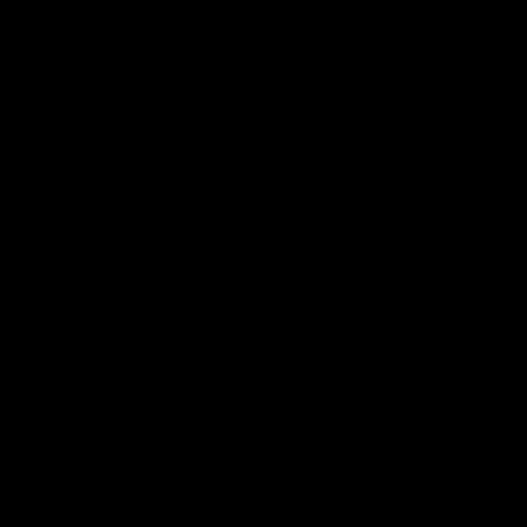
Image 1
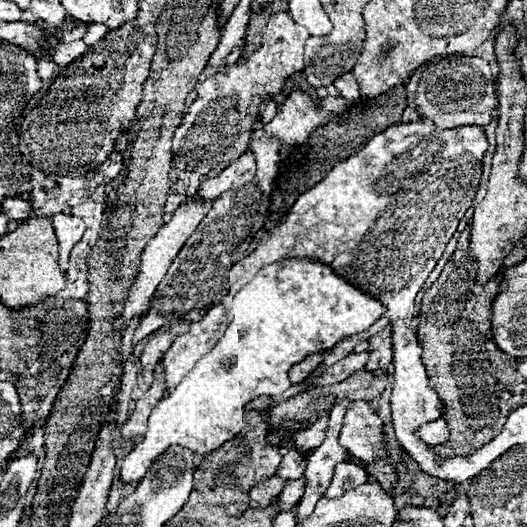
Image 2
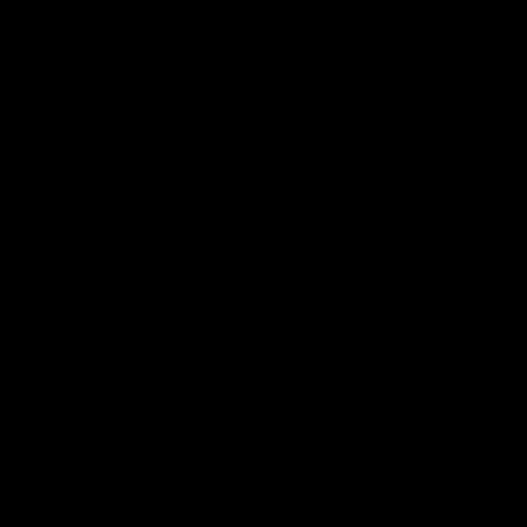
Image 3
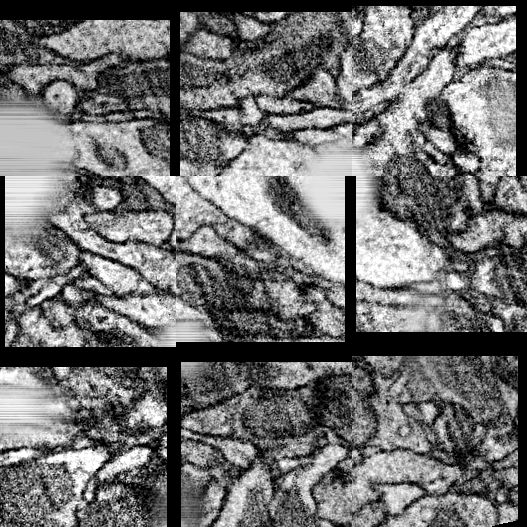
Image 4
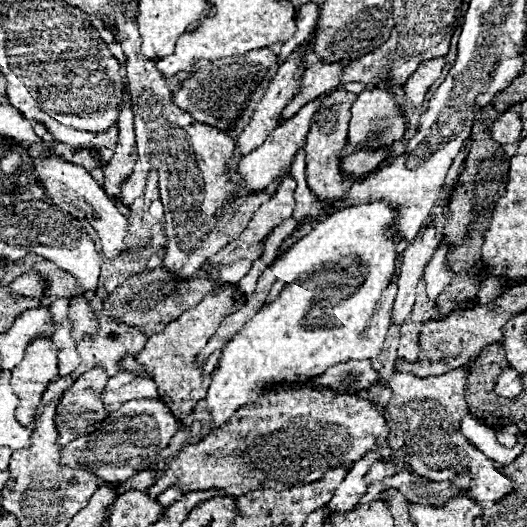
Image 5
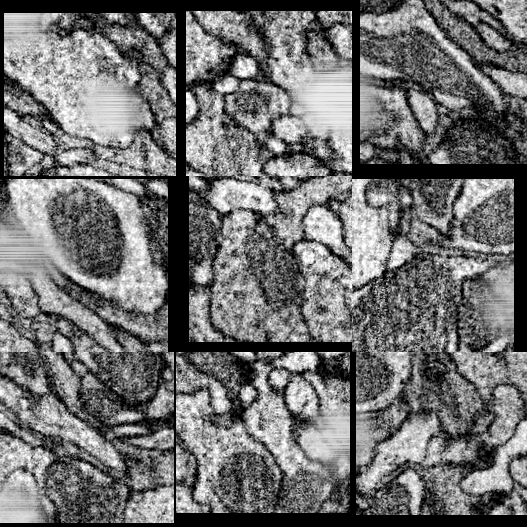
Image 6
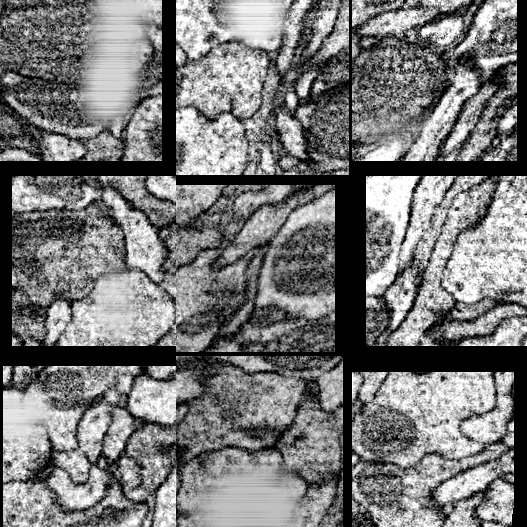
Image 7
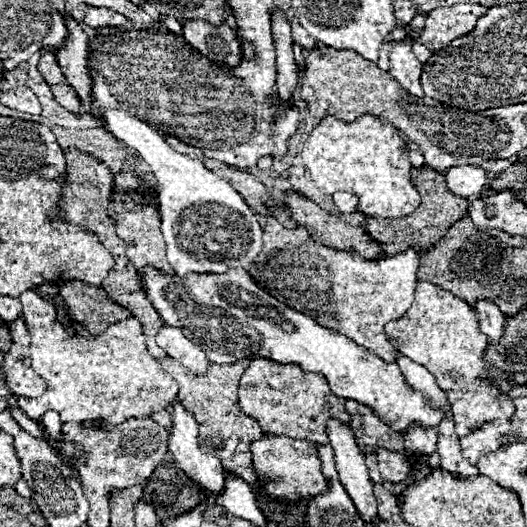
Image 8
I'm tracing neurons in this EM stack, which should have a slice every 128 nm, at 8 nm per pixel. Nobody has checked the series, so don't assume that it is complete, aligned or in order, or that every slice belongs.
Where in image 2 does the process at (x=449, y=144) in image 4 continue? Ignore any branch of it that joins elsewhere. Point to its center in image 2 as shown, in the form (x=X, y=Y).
(x=293, y=491)

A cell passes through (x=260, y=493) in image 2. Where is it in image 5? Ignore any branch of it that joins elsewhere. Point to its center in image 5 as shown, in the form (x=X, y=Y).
(x=212, y=519)

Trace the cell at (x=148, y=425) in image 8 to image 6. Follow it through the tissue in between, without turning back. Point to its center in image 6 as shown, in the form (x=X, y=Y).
(x=306, y=484)

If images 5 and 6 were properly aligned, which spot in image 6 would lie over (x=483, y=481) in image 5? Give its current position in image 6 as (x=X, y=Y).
(x=290, y=445)

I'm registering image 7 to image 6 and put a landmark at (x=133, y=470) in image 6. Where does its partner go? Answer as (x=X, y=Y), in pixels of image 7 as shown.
(x=257, y=120)

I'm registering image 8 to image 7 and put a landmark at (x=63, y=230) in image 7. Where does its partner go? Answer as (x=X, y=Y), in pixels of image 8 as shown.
(x=501, y=249)

